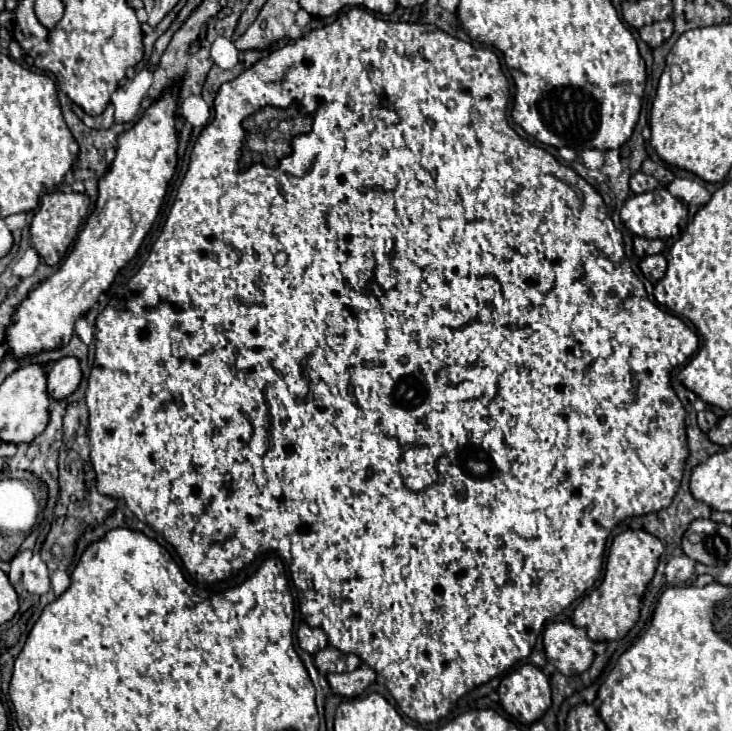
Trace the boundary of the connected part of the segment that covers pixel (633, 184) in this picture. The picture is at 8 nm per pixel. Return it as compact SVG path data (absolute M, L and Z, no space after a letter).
M638 171L638 173L634 173L632 177L630 177L630 189L634 191L634 193L646 193L646 191L652 191L652 189L656 189L660 183L652 177L652 175L646 175L646 173L642 173L642 171Z

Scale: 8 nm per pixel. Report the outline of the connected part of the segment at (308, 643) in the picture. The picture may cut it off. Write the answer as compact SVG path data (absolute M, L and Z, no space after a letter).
M300 625L296 637L298 637L298 645L300 645L300 649L308 651L310 655L322 651L322 647L328 645L328 637L326 637L326 633L324 633L322 629L318 629L318 627L312 629L312 627L308 627L308 625Z

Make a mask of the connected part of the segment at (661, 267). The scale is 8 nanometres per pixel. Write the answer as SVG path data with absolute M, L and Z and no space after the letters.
M648 255L640 261L640 269L644 273L644 277L650 281L650 283L656 283L664 277L664 271L666 271L666 257L664 255Z

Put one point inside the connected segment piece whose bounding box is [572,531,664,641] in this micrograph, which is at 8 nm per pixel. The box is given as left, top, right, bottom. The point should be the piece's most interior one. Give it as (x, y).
(608, 613)

